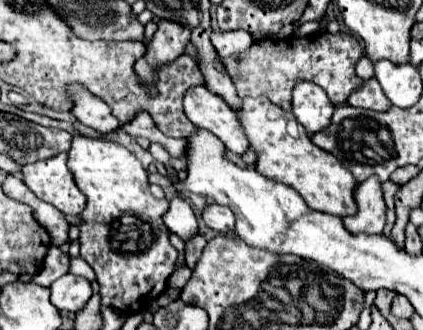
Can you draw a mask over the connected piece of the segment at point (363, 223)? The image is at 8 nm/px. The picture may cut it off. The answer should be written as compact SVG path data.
M370 177L364 183L358 185L358 191L354 195L358 211L356 215L342 217L344 227L352 233L382 233L386 219L386 205L382 199L382 189L380 189L380 179Z

